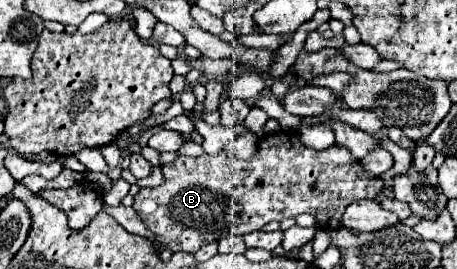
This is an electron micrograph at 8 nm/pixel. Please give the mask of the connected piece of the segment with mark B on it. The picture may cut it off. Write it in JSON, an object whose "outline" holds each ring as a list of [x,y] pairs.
{"outline":[[[280,129],[276,133],[264,135],[258,143],[256,153],[240,161],[226,151],[218,155],[200,155],[200,157],[182,157],[174,159],[168,165],[162,165],[164,181],[152,189],[140,189],[134,197],[134,209],[142,217],[144,225],[156,233],[156,245],[168,247],[170,251],[186,251],[196,253],[202,245],[220,241],[228,235],[246,235],[250,231],[262,229],[270,221],[282,221],[286,217],[296,217],[300,213],[310,213],[316,217],[316,225],[324,231],[340,229],[342,215],[346,207],[358,199],[374,199],[384,191],[384,181],[372,173],[368,173],[362,163],[340,145],[332,145],[328,149],[312,149],[300,141],[298,129]]]}

